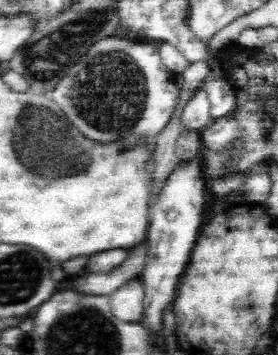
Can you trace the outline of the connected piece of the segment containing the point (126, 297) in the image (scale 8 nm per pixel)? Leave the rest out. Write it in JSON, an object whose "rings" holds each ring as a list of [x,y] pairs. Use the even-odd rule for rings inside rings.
{"rings":[[[140,280],[123,283],[110,295],[112,314],[124,322],[140,323],[144,295],[144,285]]]}

